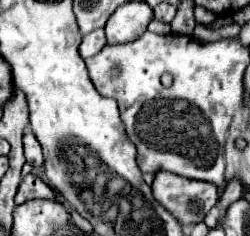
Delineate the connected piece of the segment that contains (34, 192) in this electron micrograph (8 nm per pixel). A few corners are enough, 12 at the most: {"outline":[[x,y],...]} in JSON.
{"outline":[[30,173],[20,183],[16,203],[56,199],[42,179]]}

